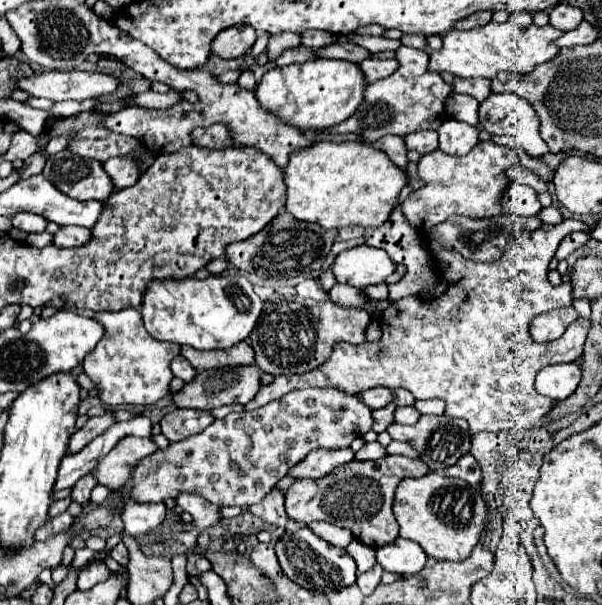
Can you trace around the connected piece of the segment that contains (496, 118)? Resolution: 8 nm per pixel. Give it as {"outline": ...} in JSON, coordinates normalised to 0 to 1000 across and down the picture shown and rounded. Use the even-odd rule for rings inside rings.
{"outline":[[[849,152],[816,155],[809,165],[799,169],[799,175],[796,175],[796,208],[802,215],[809,215],[812,221],[852,225],[879,258],[902,258],[902,255],[912,251],[912,241],[895,225],[895,195],[889,192],[885,175],[879,169],[872,169],[869,162],[849,155]]]}

